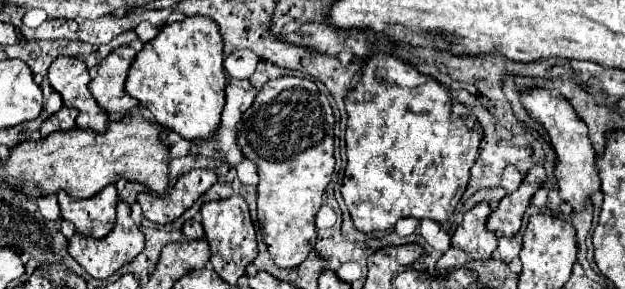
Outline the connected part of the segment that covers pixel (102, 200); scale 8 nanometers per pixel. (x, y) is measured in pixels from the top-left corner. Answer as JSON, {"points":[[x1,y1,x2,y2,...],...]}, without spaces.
{"points":[[113,184,105,186,99,194,89,200,75,200,69,194,59,192,61,218,75,224,75,230,89,238,103,238,115,226,115,206,119,202]]}

